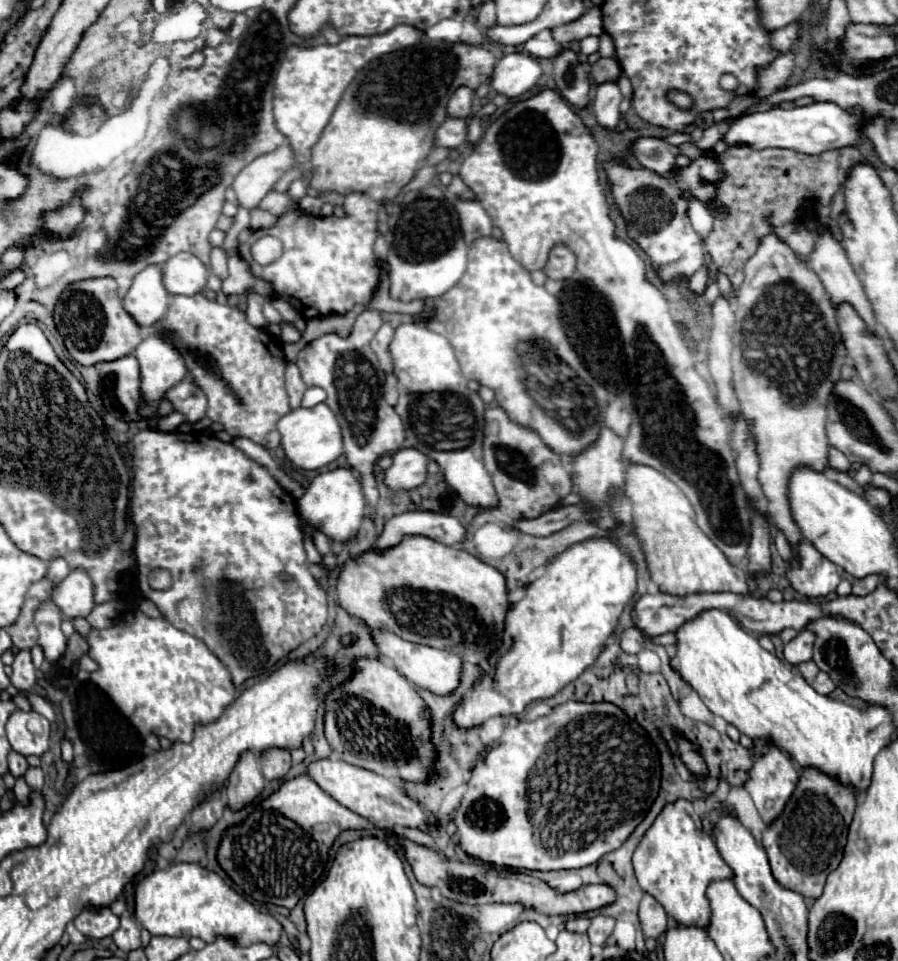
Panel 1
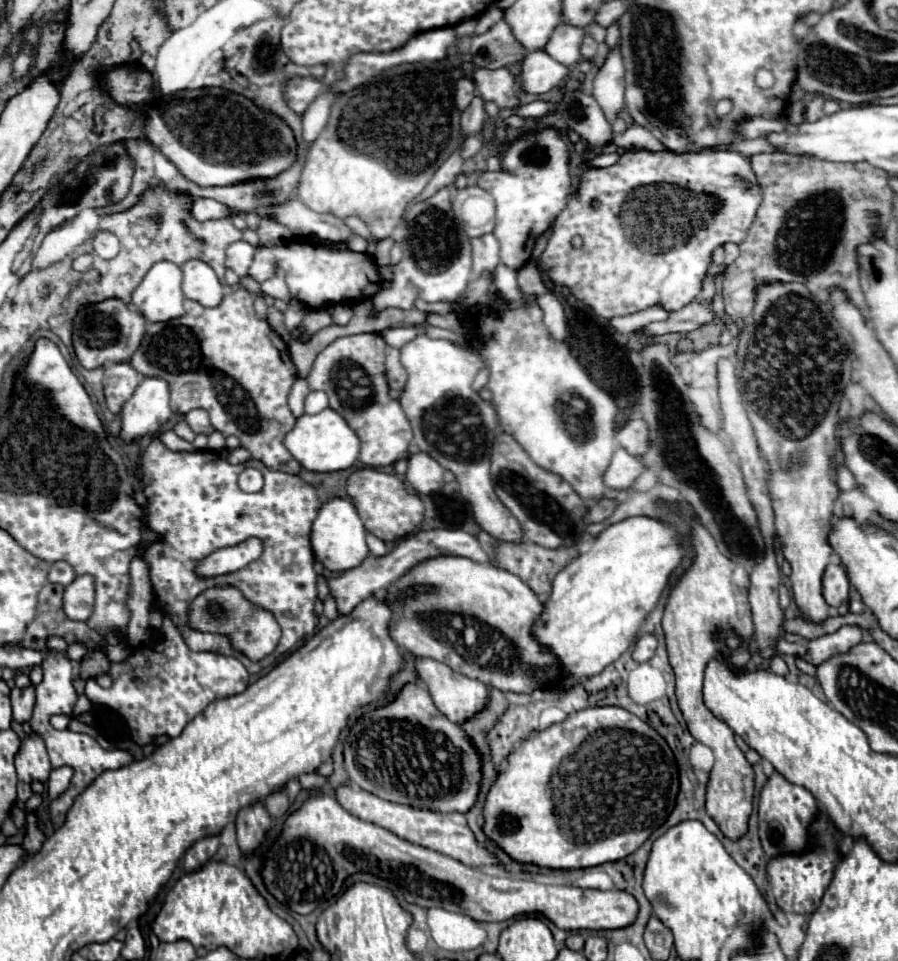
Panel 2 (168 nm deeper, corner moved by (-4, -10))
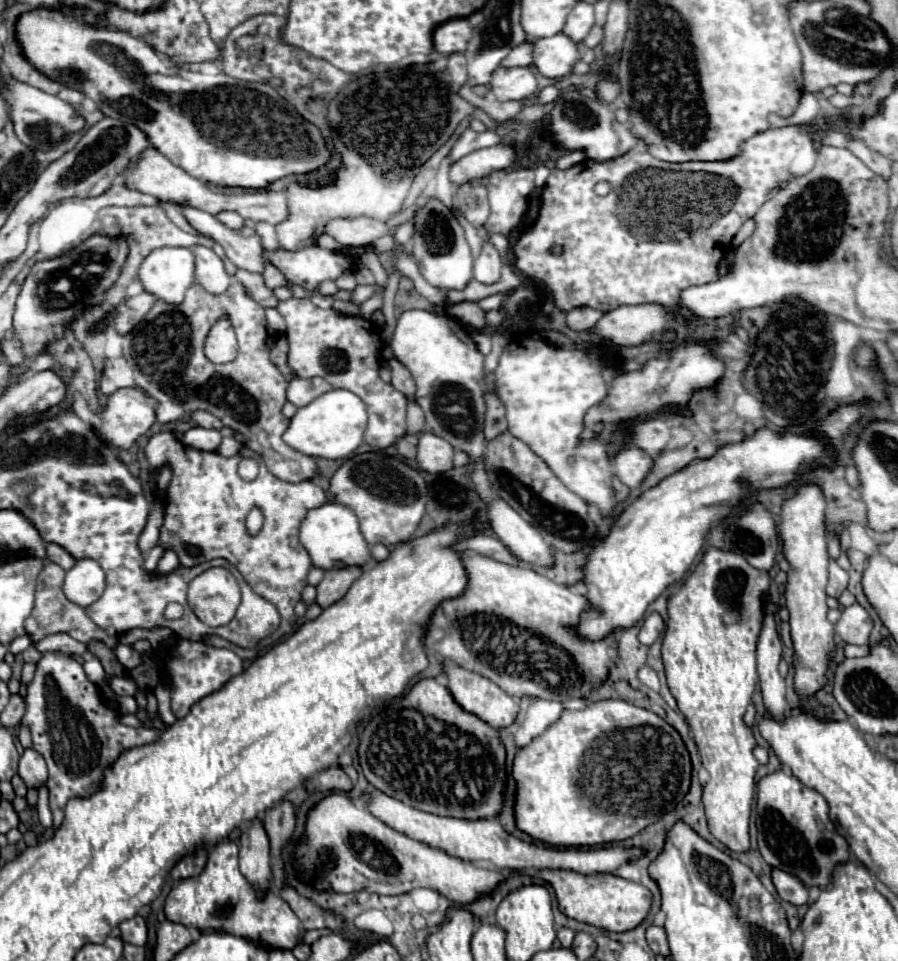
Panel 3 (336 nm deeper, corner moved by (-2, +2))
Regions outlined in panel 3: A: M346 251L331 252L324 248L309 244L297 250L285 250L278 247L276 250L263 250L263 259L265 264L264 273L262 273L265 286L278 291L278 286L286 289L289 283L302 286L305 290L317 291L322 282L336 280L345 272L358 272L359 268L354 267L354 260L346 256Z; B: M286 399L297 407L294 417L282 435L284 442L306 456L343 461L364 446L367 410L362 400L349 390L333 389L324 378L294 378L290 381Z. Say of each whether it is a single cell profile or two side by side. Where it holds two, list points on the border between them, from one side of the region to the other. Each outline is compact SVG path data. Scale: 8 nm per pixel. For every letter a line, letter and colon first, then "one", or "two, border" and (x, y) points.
A: two, border (264, 260), (269, 261), (289, 282)
B: two, border (333, 389), (325, 391), (312, 401), (297, 408)

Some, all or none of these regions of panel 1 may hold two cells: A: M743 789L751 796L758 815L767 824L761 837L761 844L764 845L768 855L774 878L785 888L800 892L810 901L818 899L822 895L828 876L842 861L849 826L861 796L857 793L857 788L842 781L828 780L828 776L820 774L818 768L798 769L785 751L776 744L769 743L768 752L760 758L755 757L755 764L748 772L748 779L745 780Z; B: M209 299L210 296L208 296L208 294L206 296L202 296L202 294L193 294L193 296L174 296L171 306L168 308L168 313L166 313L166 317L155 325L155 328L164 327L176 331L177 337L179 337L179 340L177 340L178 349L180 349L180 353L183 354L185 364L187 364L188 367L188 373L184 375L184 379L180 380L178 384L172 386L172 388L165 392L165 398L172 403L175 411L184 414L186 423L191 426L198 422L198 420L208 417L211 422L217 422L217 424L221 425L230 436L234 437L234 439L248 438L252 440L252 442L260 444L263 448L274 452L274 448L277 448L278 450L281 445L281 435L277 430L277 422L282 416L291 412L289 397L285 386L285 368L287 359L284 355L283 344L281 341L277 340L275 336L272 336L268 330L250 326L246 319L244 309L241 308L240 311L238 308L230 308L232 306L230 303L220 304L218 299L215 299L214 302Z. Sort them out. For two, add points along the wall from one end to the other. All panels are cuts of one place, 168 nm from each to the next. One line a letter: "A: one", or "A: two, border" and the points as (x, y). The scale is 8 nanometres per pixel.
A: two, border (800, 769), (797, 782), (787, 802), (780, 813), (767, 824)
B: two, border (188, 373), (206, 396), (206, 416)

